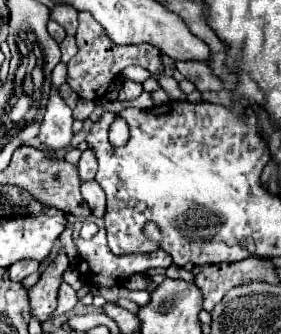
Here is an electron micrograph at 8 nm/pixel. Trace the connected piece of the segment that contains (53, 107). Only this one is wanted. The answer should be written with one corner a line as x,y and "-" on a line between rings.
52,90
48,106
46,106
44,120
40,126
40,134
38,134
40,142
52,152
68,148
68,144
74,136
72,134
72,122
74,122
72,110
58,96
58,90

